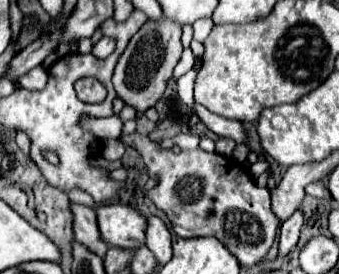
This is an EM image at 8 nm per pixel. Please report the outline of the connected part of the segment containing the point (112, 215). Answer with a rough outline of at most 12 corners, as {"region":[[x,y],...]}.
{"region":[[129,205],[97,209],[101,241],[137,249],[145,217]]}

